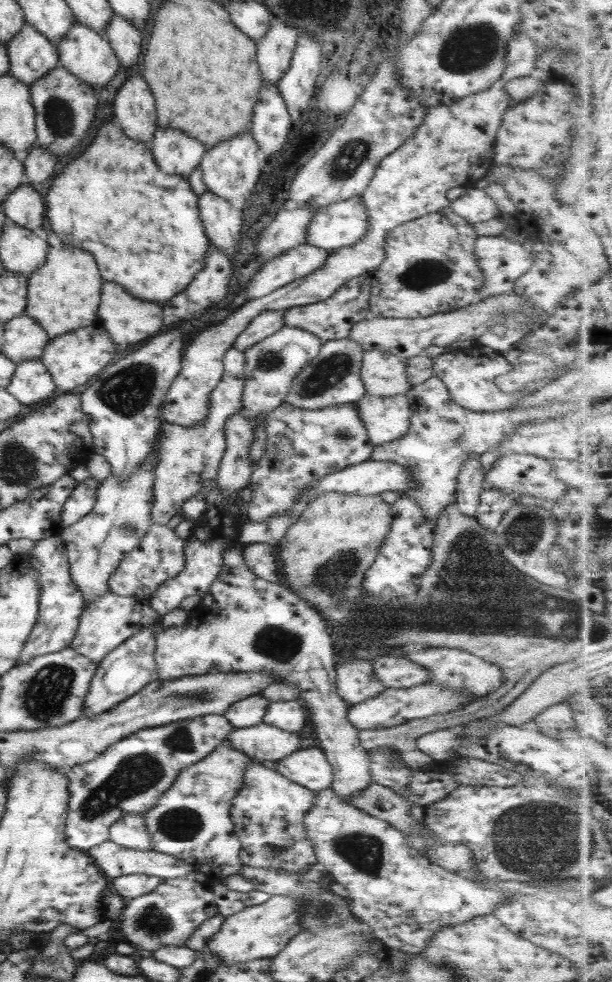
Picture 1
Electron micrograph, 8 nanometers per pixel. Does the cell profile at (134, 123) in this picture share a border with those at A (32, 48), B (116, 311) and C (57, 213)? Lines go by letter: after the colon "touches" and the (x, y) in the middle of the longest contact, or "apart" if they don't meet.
A: apart
B: apart
C: touches (125, 135)

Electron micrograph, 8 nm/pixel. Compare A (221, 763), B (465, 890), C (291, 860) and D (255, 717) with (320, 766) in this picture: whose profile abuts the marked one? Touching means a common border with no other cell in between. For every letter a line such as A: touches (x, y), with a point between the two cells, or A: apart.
A: apart
B: touches (321, 789)
C: touches (293, 782)
D: apart

